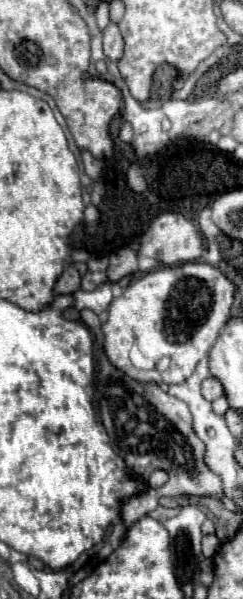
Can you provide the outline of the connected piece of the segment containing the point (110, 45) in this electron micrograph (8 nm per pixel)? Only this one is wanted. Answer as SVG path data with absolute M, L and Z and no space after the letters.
M109 22L107 30L103 30L103 52L111 60L119 60L123 54L123 38L115 22Z

